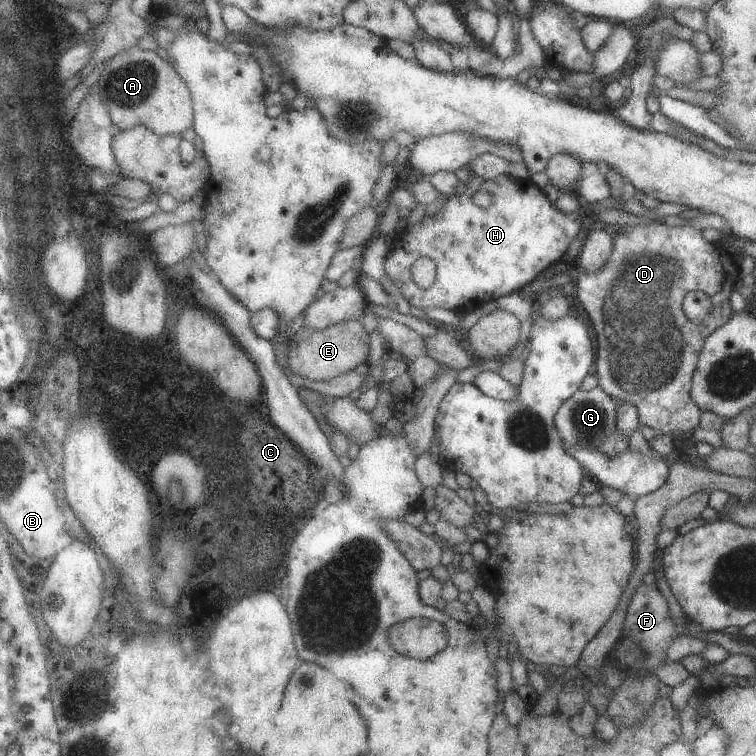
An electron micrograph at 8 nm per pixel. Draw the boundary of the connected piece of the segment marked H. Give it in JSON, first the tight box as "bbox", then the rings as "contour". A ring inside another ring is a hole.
{"bbox":[384,174,584,314],"contour":[[[508,174],[496,176],[492,180],[472,178],[470,184],[463,185],[454,196],[442,201],[442,208],[433,217],[424,217],[422,222],[410,226],[408,230],[396,232],[397,237],[384,260],[384,272],[412,306],[420,309],[446,309],[458,314],[469,312],[478,305],[520,291],[537,280],[554,262],[565,257],[568,246],[583,227],[584,211],[565,213],[556,208],[554,203],[530,178],[522,179]],[[479,191],[488,192],[492,196],[492,204],[488,208],[472,202],[472,196]],[[420,258],[430,258],[436,264],[436,279],[426,289],[416,286],[412,280],[412,266]]]}

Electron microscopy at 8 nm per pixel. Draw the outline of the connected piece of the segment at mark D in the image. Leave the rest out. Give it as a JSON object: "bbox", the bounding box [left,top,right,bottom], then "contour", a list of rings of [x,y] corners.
{"bbox":[575,222,739,437],"contour":[[[650,222],[647,225],[635,226],[622,224],[614,237],[614,242],[612,242],[612,254],[608,256],[606,264],[598,272],[586,272],[580,268],[580,264],[575,264],[576,273],[578,273],[576,296],[592,322],[592,328],[596,332],[596,344],[598,344],[598,353],[595,354],[592,373],[598,377],[598,386],[606,394],[616,398],[619,402],[630,402],[636,406],[640,426],[648,426],[654,431],[671,437],[690,432],[690,430],[694,431],[699,426],[702,414],[700,408],[692,402],[690,397],[691,381],[697,368],[700,352],[708,336],[720,326],[728,323],[728,320],[732,320],[732,316],[736,316],[737,312],[732,308],[730,298],[739,279],[738,265],[738,261],[735,261],[735,258],[718,243],[707,242],[703,237],[702,230],[689,225],[670,226],[662,222]]]}

